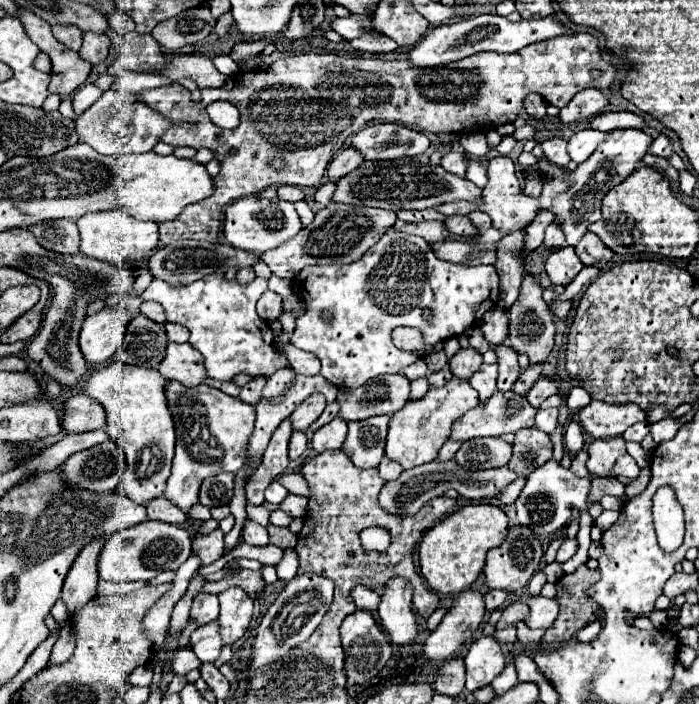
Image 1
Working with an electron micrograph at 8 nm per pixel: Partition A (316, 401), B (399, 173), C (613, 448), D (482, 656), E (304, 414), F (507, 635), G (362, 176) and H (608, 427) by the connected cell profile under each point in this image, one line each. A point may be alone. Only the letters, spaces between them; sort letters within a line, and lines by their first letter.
A E
B G
C
D
F
H

